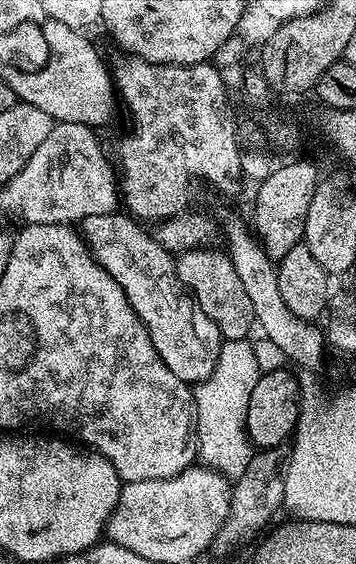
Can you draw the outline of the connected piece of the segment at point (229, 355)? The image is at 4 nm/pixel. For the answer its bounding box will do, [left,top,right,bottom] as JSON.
[193,339,262,482]

